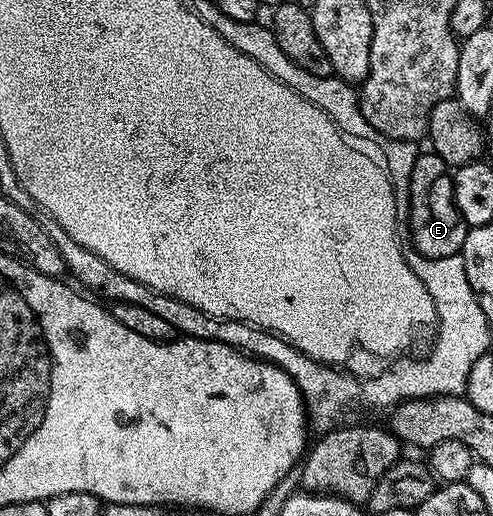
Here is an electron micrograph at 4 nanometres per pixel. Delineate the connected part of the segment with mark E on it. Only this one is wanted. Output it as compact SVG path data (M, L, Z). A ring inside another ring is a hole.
M422 152L414 160L408 189L408 230L412 233L411 245L427 258L455 258L463 251L469 226L458 212L454 200L452 174L442 156Z

